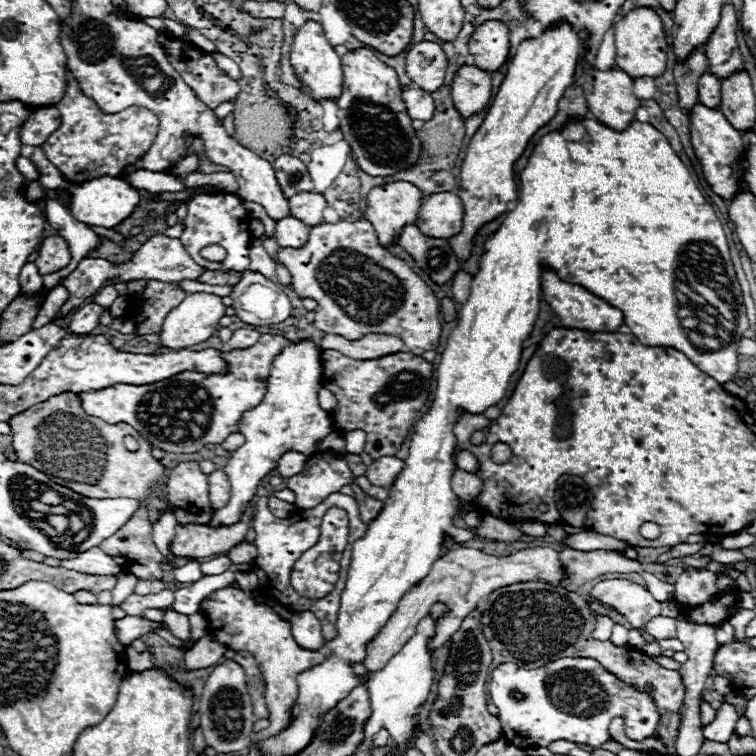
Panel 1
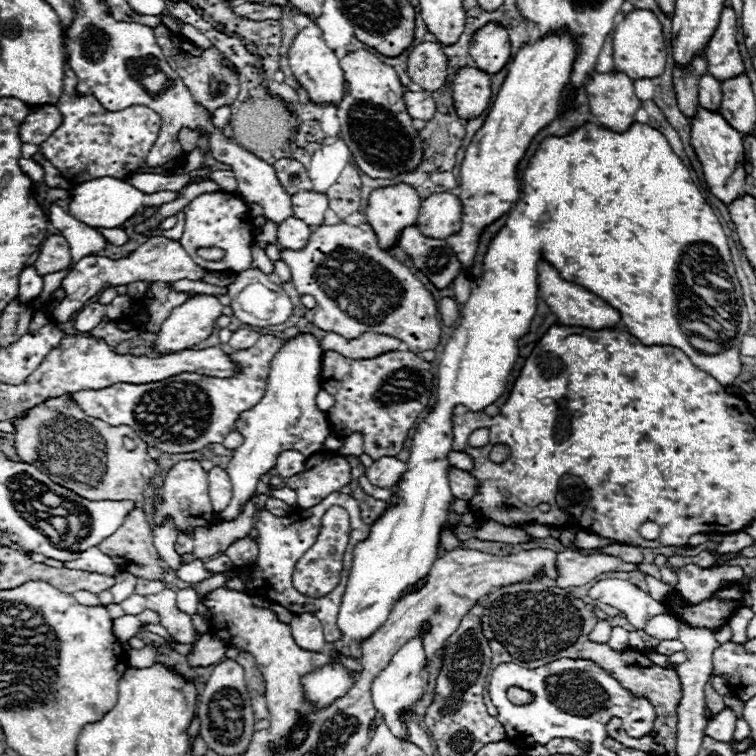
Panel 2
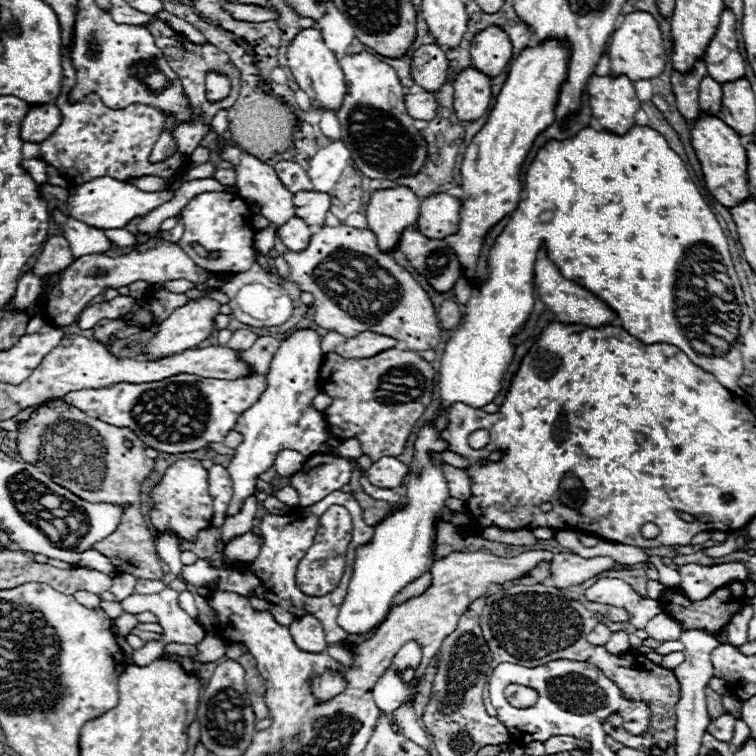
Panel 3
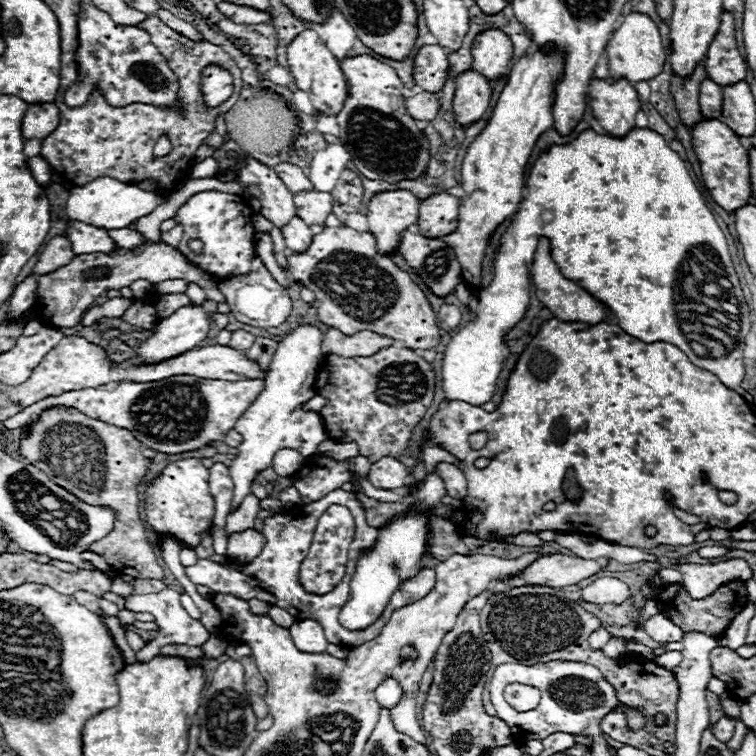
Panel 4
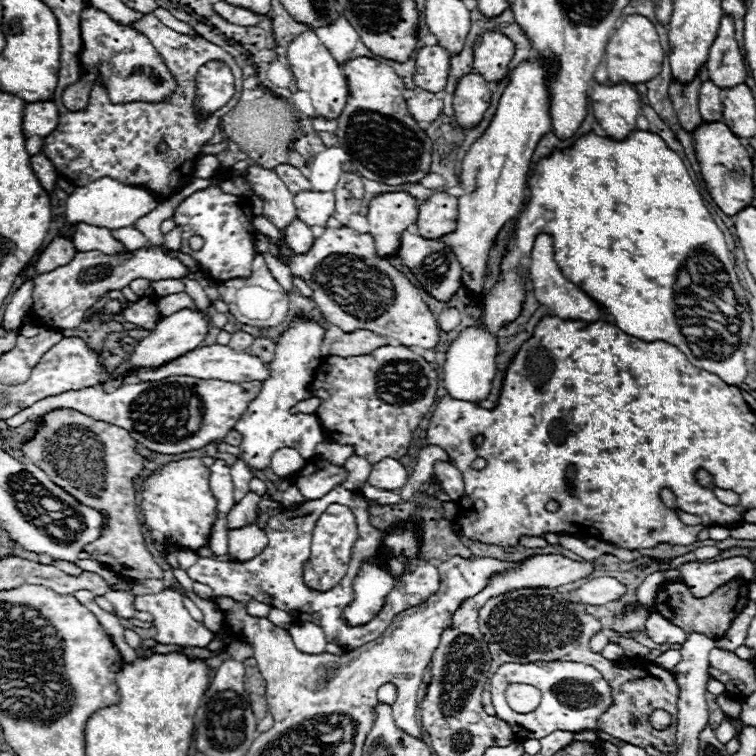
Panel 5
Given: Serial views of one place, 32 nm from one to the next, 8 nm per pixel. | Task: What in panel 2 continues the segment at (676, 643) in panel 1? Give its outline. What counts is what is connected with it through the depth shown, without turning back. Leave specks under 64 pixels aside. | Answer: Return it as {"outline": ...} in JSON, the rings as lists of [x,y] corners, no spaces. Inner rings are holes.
{"outline":[[[678,639],[661,640],[657,647],[657,652],[666,656],[680,651],[684,651],[684,645]]]}

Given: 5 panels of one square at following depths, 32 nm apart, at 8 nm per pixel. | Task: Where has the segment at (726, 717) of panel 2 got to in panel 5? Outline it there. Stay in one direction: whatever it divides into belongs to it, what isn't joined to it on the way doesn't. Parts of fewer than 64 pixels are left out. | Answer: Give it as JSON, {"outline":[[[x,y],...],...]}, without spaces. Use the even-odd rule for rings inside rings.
{"outline":[[[722,720],[722,722],[720,722],[720,726],[718,726],[718,728],[714,728],[714,734],[716,734],[716,736],[718,736],[718,740],[722,740],[724,744],[726,744],[726,742],[730,742],[730,740],[734,738],[734,732],[736,732],[736,730],[734,730],[734,724],[732,724],[730,720]]]}

